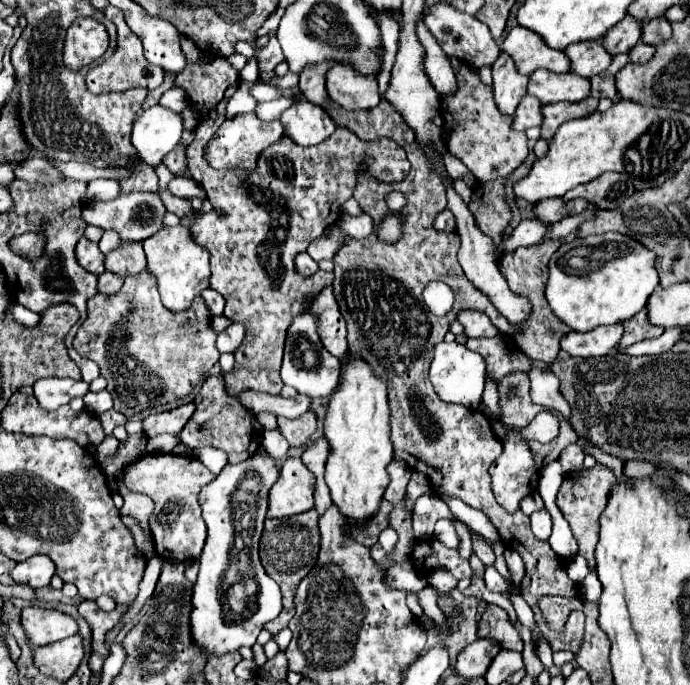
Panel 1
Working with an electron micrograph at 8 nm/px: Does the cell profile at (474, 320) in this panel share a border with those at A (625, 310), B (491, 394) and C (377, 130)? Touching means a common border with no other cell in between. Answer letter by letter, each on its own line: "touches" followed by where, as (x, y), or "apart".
A: apart
B: apart
C: touches (483, 313)

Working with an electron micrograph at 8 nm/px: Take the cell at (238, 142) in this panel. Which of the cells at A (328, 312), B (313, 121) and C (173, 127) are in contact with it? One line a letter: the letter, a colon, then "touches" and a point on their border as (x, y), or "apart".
A: apart
B: touches (282, 124)
C: apart

